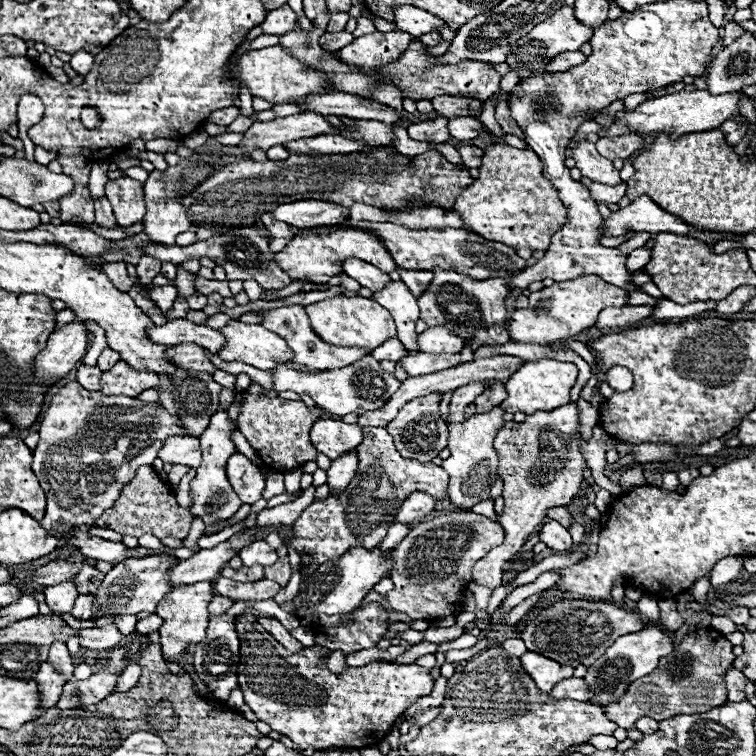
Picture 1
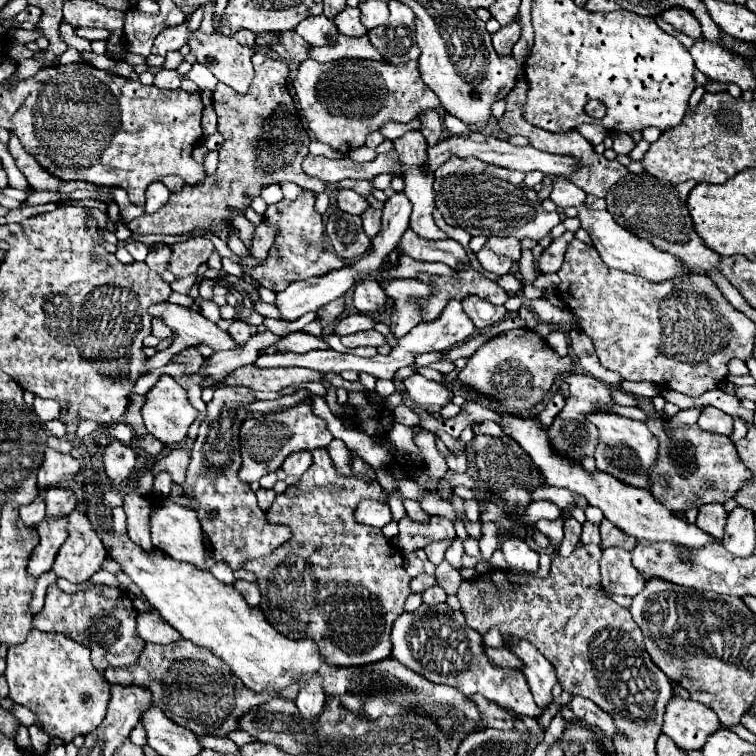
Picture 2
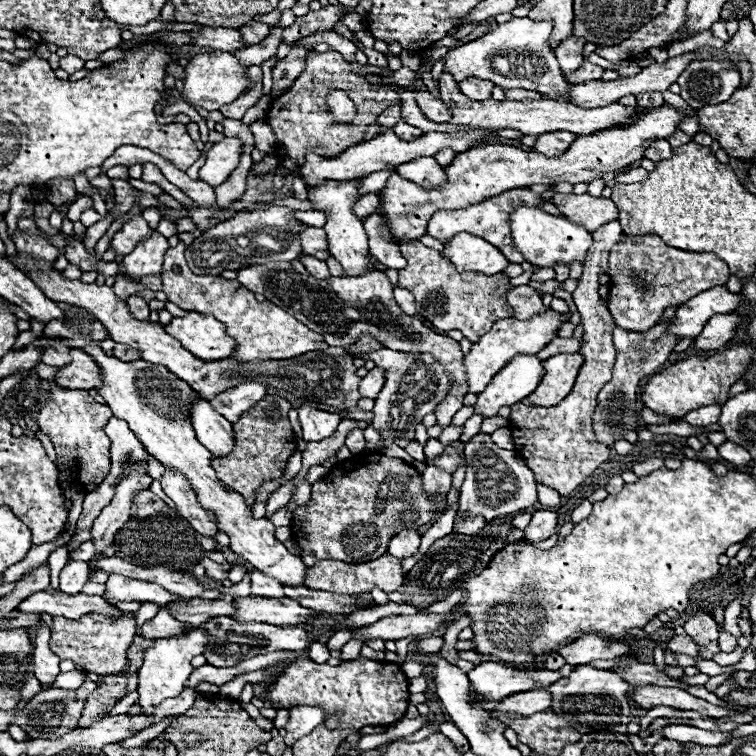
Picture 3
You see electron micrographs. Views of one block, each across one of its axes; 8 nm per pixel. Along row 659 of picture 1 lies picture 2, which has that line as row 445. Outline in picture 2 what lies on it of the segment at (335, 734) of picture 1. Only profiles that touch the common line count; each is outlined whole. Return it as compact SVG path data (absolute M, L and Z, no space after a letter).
M300 402L288 410L266 414L264 418L248 418L240 430L240 448L244 448L240 480L246 484L256 482L264 474L278 470L292 450L316 450L330 442L332 434L328 432L326 422L310 412L310 402Z

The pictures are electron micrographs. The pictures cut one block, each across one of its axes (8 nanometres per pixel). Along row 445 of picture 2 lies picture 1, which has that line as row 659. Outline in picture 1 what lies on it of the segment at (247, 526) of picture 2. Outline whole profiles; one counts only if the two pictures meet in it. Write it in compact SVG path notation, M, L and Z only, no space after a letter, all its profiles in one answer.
M214 616L214 624L208 624L206 638L196 644L196 654L194 654L194 670L200 674L200 680L204 680L210 688L214 688L214 698L216 700L228 700L230 690L238 686L236 682L236 666L240 660L238 654L238 634L236 634L236 618L234 616Z

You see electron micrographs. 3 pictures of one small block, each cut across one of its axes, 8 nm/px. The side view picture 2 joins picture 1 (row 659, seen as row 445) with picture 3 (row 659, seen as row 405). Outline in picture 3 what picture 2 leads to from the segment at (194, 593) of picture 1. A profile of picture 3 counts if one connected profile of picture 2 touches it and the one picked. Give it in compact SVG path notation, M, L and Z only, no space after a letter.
M190 626L188 632L184 634L184 638L162 638L162 640L156 640L154 646L150 650L146 650L144 654L144 664L138 672L138 702L144 710L144 716L152 716L154 708L158 708L166 698L174 698L182 692L188 676L192 674L192 666L190 666L190 660L198 654L204 652L204 646L206 646L206 640L200 632L198 626Z

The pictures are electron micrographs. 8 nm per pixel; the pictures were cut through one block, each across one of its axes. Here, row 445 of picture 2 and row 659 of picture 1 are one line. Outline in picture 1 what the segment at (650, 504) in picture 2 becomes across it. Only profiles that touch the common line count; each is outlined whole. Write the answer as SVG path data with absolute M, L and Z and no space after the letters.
M526 652L520 656L520 664L526 670L526 674L536 682L536 688L540 692L550 692L552 684L570 678L574 668L556 664L554 660L548 660L536 652Z

